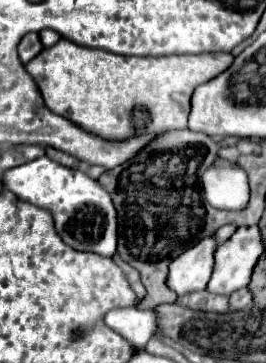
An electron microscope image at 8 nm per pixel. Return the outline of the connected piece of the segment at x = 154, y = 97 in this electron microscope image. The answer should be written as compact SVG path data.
M60 39L26 63L26 71L38 83L48 109L94 135L124 141L136 135L186 129L194 89L224 73L232 63L232 53L122 57Z

